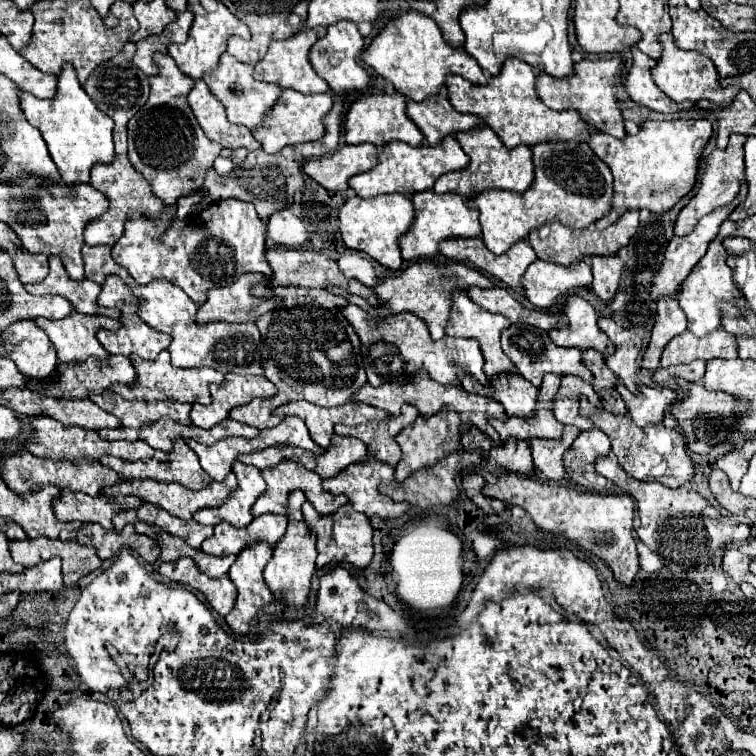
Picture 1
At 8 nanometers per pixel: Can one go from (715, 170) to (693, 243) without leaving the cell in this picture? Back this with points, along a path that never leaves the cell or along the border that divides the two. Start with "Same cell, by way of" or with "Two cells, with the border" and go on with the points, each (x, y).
Two cells, with the border (675, 235), (681, 237), (688, 236), (704, 216), (715, 211), (716, 208), (723, 207), (723, 205), (731, 205), (732, 200), (737, 195)

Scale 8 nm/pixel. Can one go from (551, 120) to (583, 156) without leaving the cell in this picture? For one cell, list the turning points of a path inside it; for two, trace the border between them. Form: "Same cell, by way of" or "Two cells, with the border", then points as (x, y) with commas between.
Two cells, with the border (531, 147), (535, 147), (535, 145), (539, 143), (549, 142), (587, 142)

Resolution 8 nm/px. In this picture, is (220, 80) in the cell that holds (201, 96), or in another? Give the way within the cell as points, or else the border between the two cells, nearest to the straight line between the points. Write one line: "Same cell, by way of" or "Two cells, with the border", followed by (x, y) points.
Two cells, with the border (202, 79), (205, 80), (210, 92), (224, 105), (228, 122), (251, 129)

